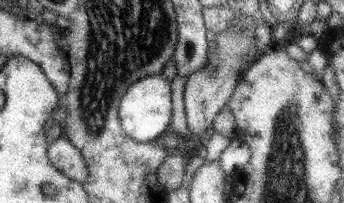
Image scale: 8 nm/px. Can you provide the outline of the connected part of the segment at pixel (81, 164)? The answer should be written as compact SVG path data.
M61 135L54 143L48 145L48 159L52 165L56 166L64 175L72 180L84 183L88 176L86 161L81 155L81 151L72 145L72 142Z

